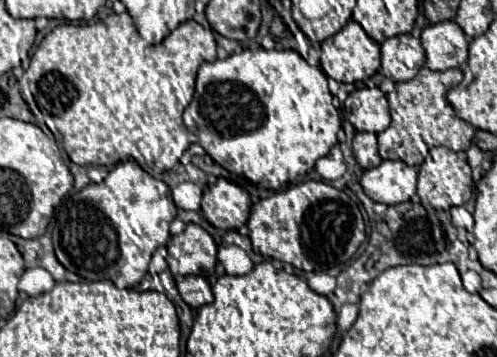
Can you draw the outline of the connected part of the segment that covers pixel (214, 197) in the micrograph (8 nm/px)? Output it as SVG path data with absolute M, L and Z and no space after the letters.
M217 178L203 192L201 212L215 228L237 230L247 222L249 208L249 192L225 178Z

